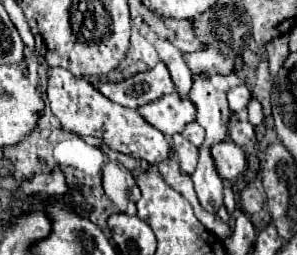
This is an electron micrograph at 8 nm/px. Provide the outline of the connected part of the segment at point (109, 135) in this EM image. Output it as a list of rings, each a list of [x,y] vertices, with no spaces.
[[[57,67],[55,69],[49,69],[47,99],[49,99],[49,105],[51,105],[53,115],[61,123],[61,129],[65,129],[69,133],[75,133],[75,135],[81,135],[81,137],[89,137],[89,135],[91,137],[97,137],[107,147],[111,147],[113,151],[131,155],[135,159],[145,159],[151,165],[157,163],[157,167],[161,169],[161,175],[167,181],[167,185],[171,185],[179,193],[183,193],[187,197],[187,201],[193,205],[193,211],[197,213],[197,219],[213,235],[217,235],[219,239],[231,237],[231,233],[233,233],[231,227],[227,223],[223,223],[215,213],[209,213],[209,211],[205,211],[199,205],[199,199],[195,195],[191,177],[179,173],[177,163],[169,161],[169,141],[167,141],[167,137],[159,129],[155,129],[153,125],[149,125],[135,109],[129,109],[129,107],[123,107],[123,105],[113,103],[105,95],[101,95],[87,79],[75,79],[67,69],[57,69]]]

